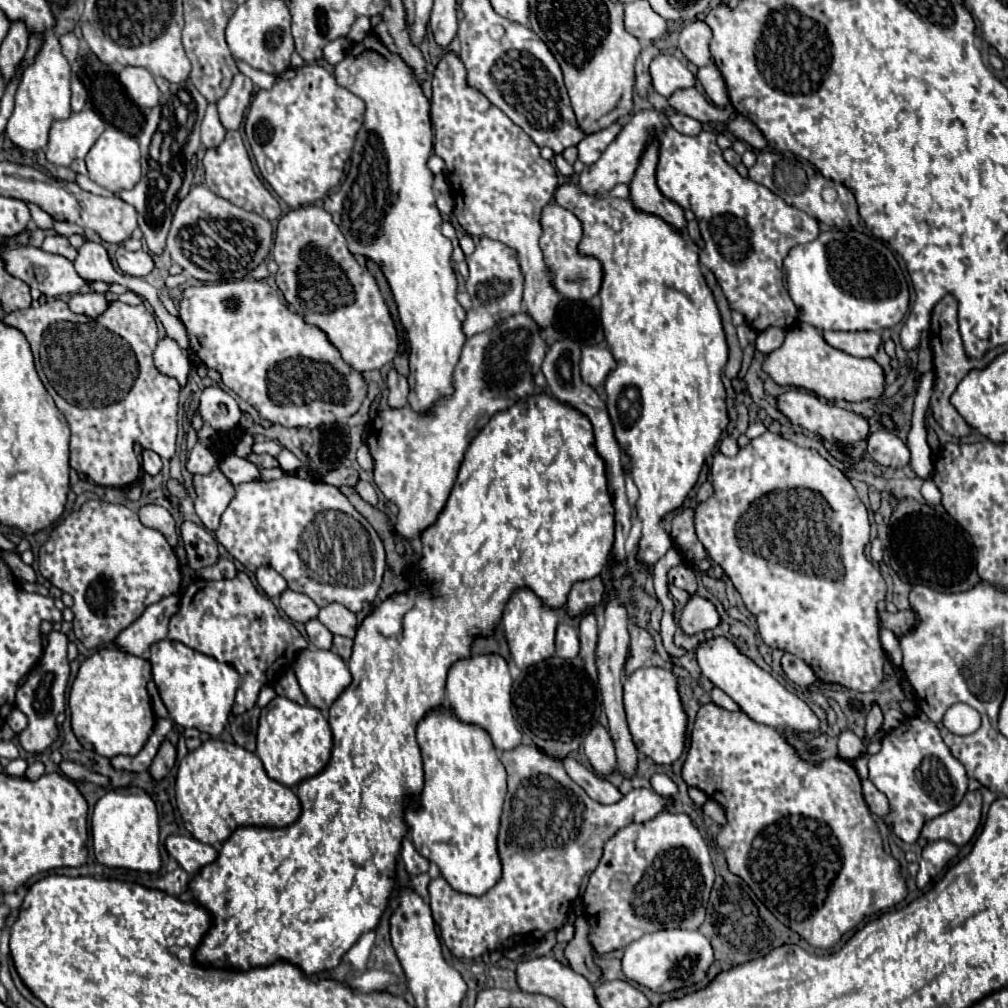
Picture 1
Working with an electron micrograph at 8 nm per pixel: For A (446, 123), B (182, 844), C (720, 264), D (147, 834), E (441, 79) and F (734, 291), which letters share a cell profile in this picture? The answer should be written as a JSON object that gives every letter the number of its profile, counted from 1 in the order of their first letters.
{"A":1,"B":2,"C":3,"D":4,"E":1,"F":3}

